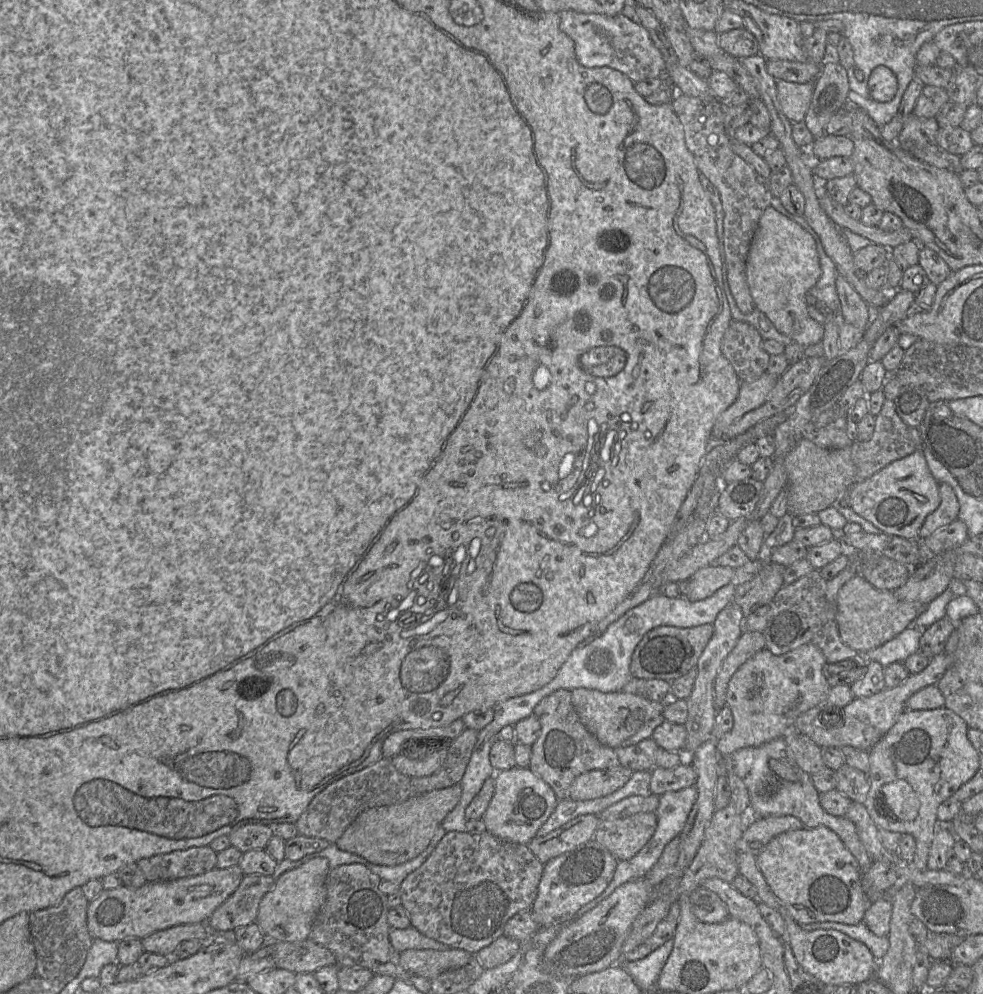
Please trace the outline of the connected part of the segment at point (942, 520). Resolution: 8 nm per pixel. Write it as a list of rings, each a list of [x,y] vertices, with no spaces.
[[[939,483],[940,504],[929,514],[923,522],[918,535],[918,540],[923,541],[938,529],[958,519],[959,502],[950,485]]]

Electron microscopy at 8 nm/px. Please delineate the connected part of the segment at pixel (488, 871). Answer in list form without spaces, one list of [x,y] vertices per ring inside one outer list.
[[[448,832],[429,857],[400,884],[401,905],[407,911],[411,926],[423,935],[450,948],[476,954],[503,935],[508,920],[531,908],[536,899],[544,864],[526,844],[509,842],[489,832]]]

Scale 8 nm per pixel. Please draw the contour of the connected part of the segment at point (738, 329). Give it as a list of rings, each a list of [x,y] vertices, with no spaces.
[[[731,320],[722,339],[721,350],[741,382],[754,381],[766,371],[770,355],[763,349],[763,341],[750,324]]]

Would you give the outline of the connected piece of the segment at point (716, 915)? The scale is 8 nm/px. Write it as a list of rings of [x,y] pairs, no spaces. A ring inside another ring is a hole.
[[[704,886],[695,888],[689,894],[693,912],[704,923],[721,923],[729,917],[725,903],[713,891]]]

